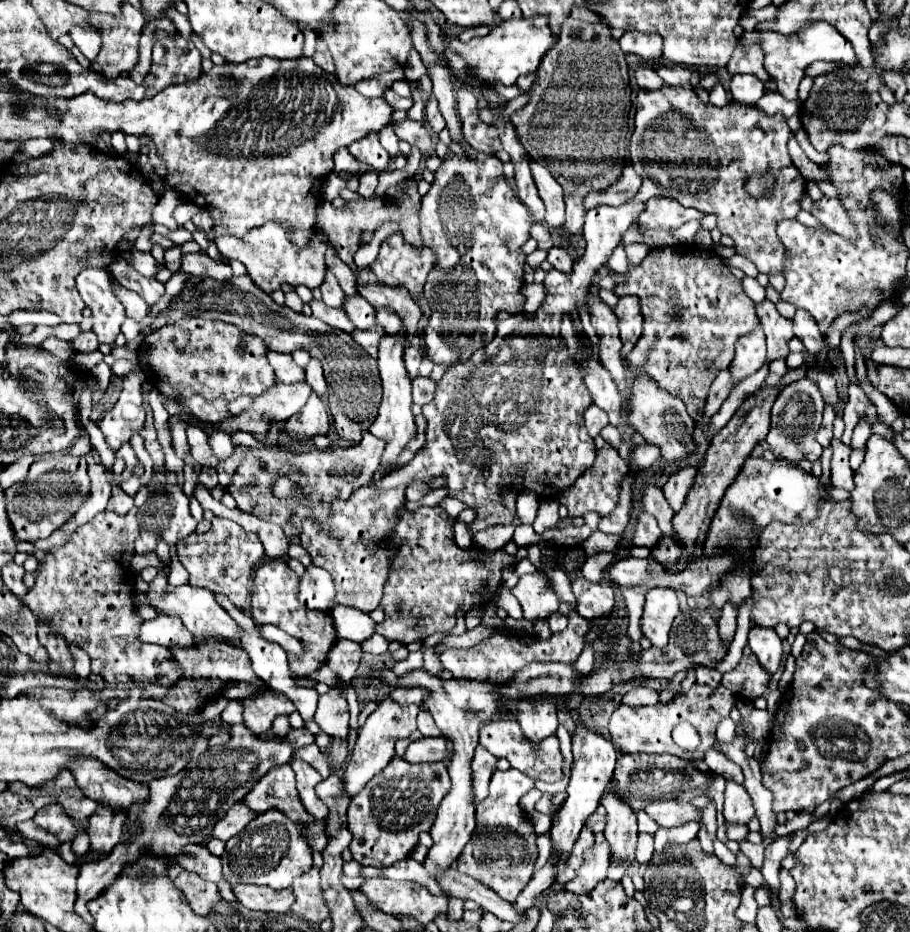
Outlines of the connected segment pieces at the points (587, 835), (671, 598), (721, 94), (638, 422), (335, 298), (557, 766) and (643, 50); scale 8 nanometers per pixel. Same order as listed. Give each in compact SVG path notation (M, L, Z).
M583 829L579 839L577 839L577 843L575 843L575 847L573 847L573 853L581 859L583 851L587 851L589 847L593 847L593 833L589 829Z
M653 587L647 593L641 631L651 639L653 645L665 647L671 631L671 623L679 613L679 599L671 587Z
M719 83L719 85L715 85L713 87L713 91L711 91L711 105L717 105L717 107L721 107L721 105L727 105L731 99L729 99L729 95L727 95L727 91L723 89L723 85Z
M645 375L641 379L633 381L631 403L629 403L629 417L627 419L635 427L635 431L645 437L645 441L657 443L657 447L661 449L661 455L669 463L679 461L687 453L695 451L695 445L693 445L693 439L691 439L695 421L687 415L685 405L681 405L681 399L671 397L667 391L661 391L653 383L653 379L645 379Z
M329 267L325 271L325 281L323 281L323 285L319 289L323 293L323 301L329 307L341 307L343 305L343 291L341 291L341 287L339 287L339 283L333 277L333 271Z
M495 719L493 723L485 723L485 727L479 729L479 743L495 757L505 757L513 769L519 769L521 773L525 773L527 777L531 777L535 781L539 779L545 783L553 783L563 777L563 757L559 751L559 739L555 735L541 741L541 747L537 747L537 753L535 753L533 745L525 743L517 721L497 721Z
M625 31L619 39L623 53L635 53L643 59L657 61L661 57L661 37L657 33L643 31Z

